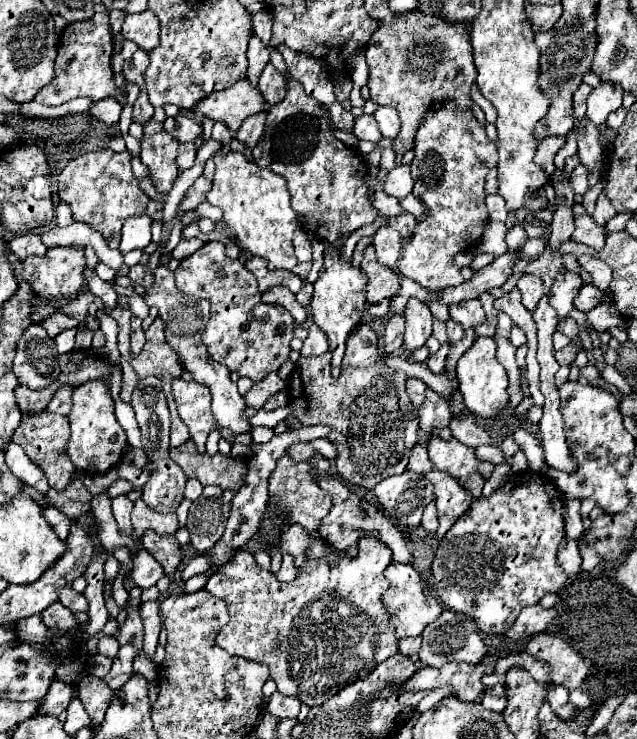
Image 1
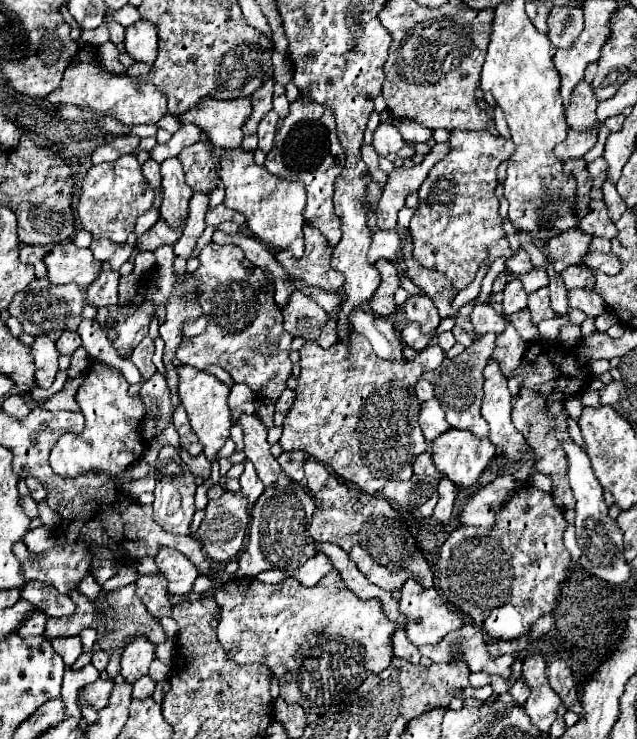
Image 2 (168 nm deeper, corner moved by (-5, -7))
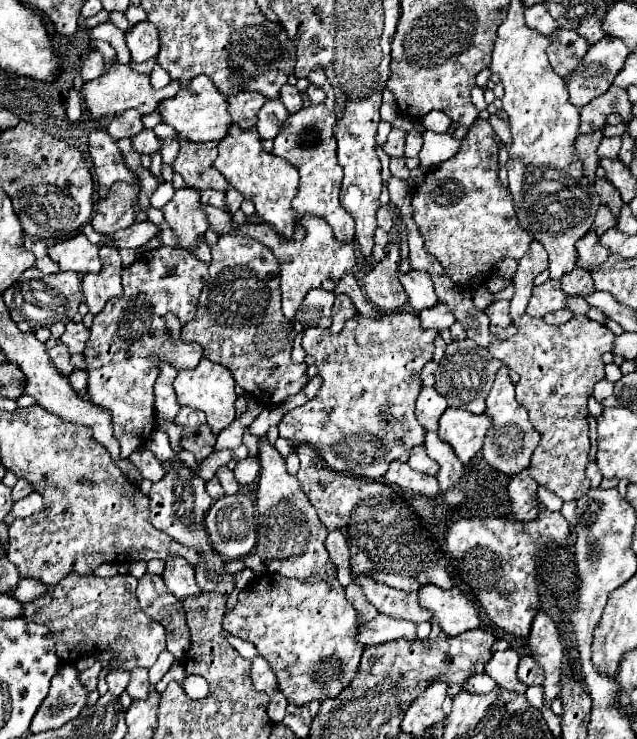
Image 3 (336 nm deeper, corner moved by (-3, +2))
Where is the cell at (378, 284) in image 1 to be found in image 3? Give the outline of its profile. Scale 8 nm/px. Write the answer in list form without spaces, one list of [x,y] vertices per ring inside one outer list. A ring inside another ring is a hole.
[[[389,243],[385,247],[385,259],[375,263],[363,277],[369,301],[381,311],[393,311],[407,303],[407,293],[399,283],[399,263],[399,245]]]

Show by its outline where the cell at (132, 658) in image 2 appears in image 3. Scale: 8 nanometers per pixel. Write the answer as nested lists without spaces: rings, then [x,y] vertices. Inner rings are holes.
[[[133,669],[131,671],[131,679],[129,679],[129,685],[127,685],[127,693],[131,695],[131,699],[147,699],[149,695],[149,677],[147,677],[147,669]]]

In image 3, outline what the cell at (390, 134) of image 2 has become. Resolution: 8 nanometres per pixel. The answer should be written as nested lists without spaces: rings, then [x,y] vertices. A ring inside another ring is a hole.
[[[391,129],[389,137],[387,137],[387,143],[385,143],[385,153],[389,157],[405,157],[405,137],[407,133],[403,129]]]

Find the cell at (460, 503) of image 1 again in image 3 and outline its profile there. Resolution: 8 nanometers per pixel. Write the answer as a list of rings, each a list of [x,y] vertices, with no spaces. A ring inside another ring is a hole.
[[[389,179],[391,203],[403,213],[405,227],[409,231],[409,261],[411,269],[427,271],[435,283],[435,293],[441,303],[447,303],[455,313],[457,321],[467,331],[467,337],[475,343],[487,347],[495,357],[499,357],[509,369],[515,369],[521,379],[517,387],[517,401],[527,407],[529,421],[539,431],[541,441],[533,451],[529,471],[515,475],[507,487],[511,499],[511,515],[517,521],[533,521],[539,515],[539,495],[537,483],[559,495],[563,501],[573,501],[589,491],[589,479],[585,475],[587,455],[589,455],[589,425],[587,425],[587,401],[593,395],[593,385],[605,377],[603,373],[603,353],[613,349],[615,335],[601,323],[587,319],[585,315],[575,315],[565,325],[547,325],[543,319],[533,319],[521,315],[515,319],[519,329],[511,339],[497,341],[489,333],[489,317],[477,311],[469,291],[461,291],[443,271],[439,261],[423,249],[423,239],[411,221],[411,191],[405,181]]]

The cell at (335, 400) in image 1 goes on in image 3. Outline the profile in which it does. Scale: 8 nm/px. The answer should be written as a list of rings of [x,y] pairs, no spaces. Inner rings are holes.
[[[357,313],[349,319],[343,331],[329,333],[313,327],[303,333],[303,349],[313,355],[323,379],[321,391],[305,405],[289,411],[279,423],[279,435],[297,443],[313,445],[327,467],[339,473],[353,473],[357,477],[381,479],[389,467],[389,461],[407,461],[411,449],[423,443],[425,429],[415,419],[415,401],[421,391],[421,369],[433,359],[437,331],[421,329],[417,313],[383,313],[381,317],[363,317]]]

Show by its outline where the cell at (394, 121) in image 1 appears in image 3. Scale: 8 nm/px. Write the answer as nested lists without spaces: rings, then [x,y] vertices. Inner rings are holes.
[[[431,111],[421,121],[423,121],[425,129],[435,131],[435,133],[445,133],[451,127],[451,119],[445,113],[441,113],[441,111]]]

